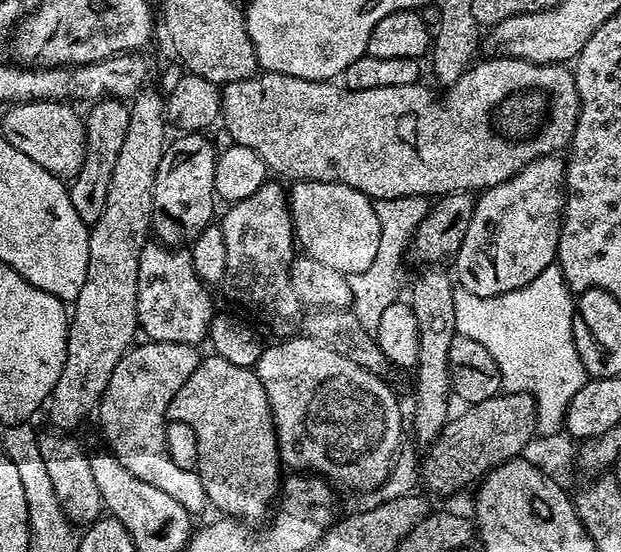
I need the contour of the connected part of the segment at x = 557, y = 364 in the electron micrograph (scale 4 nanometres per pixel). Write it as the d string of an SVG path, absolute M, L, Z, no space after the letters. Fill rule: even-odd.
M557 263L540 270L540 274L532 278L532 282L508 294L477 296L460 286L454 289L452 306L456 310L457 335L480 342L480 346L484 346L484 350L488 350L488 354L496 358L496 366L500 370L502 387L505 391L527 392L534 399L538 415L537 431L544 436L557 433L565 425L568 406L572 398L576 398L576 390L584 387L588 379L577 354L576 342L573 340L575 305L575 297L564 282Z

